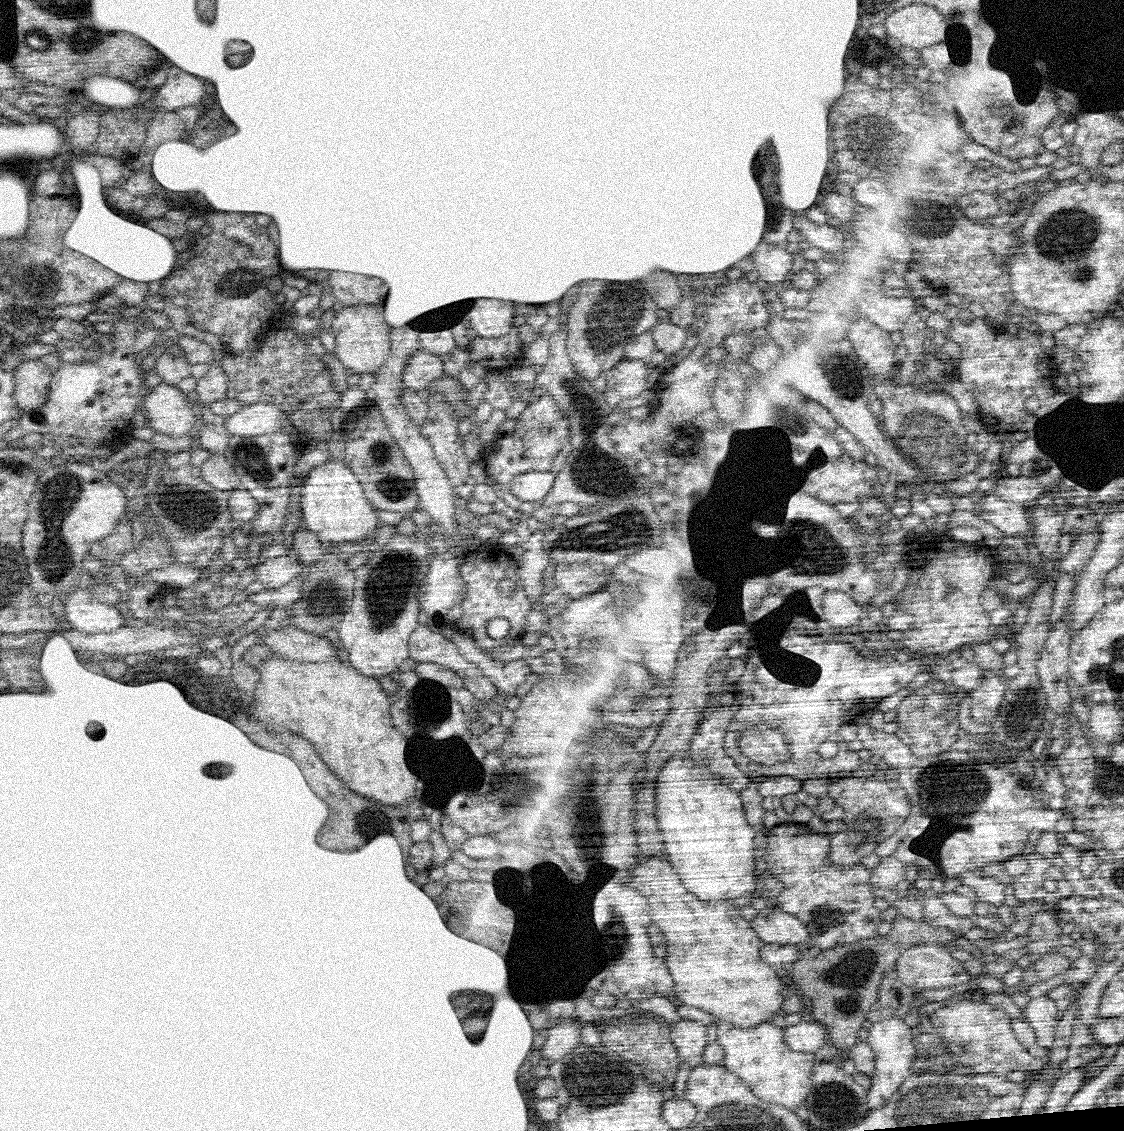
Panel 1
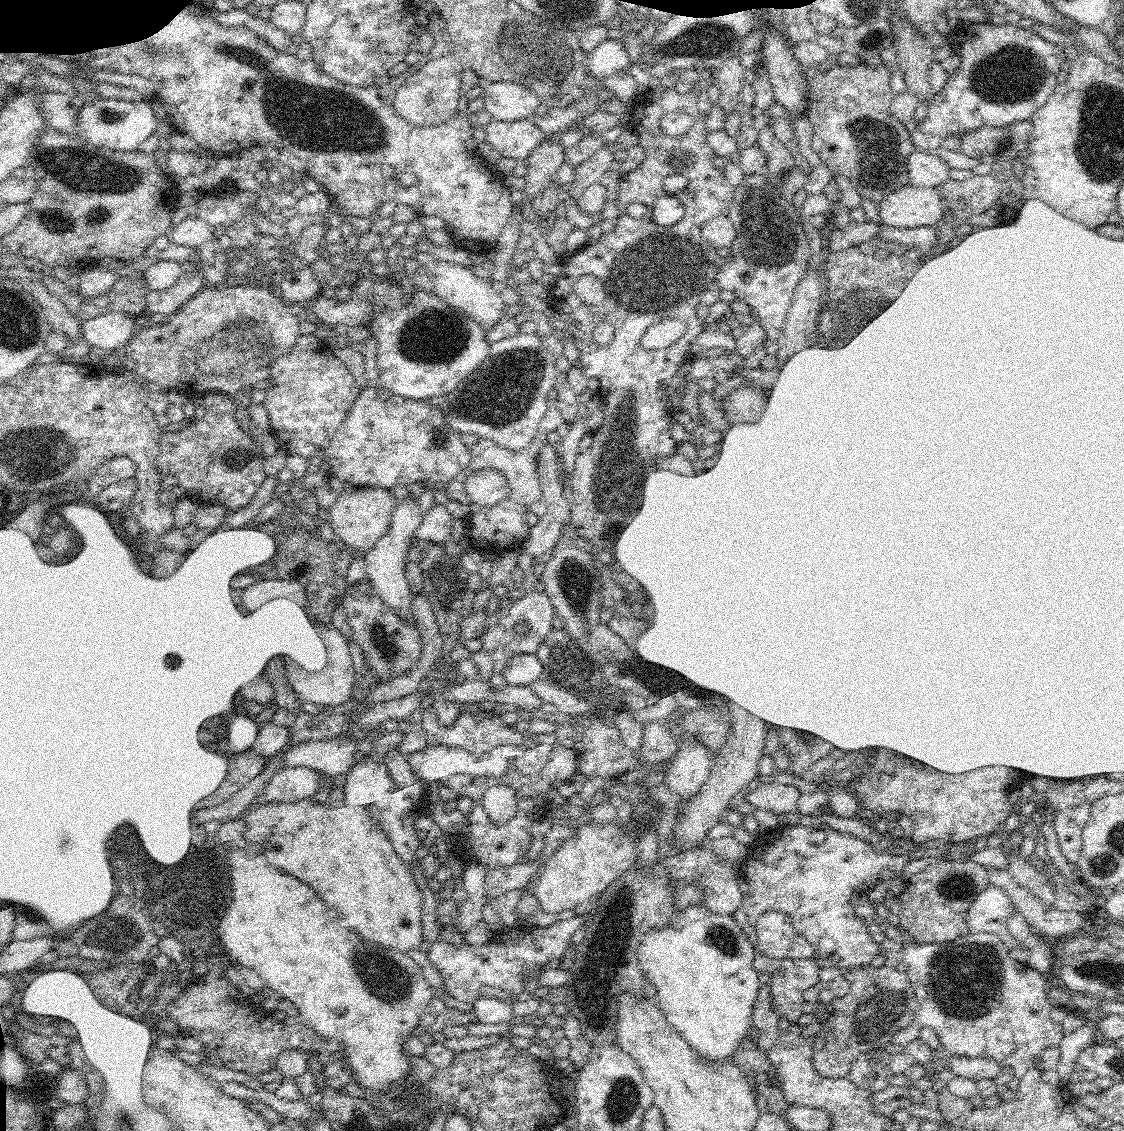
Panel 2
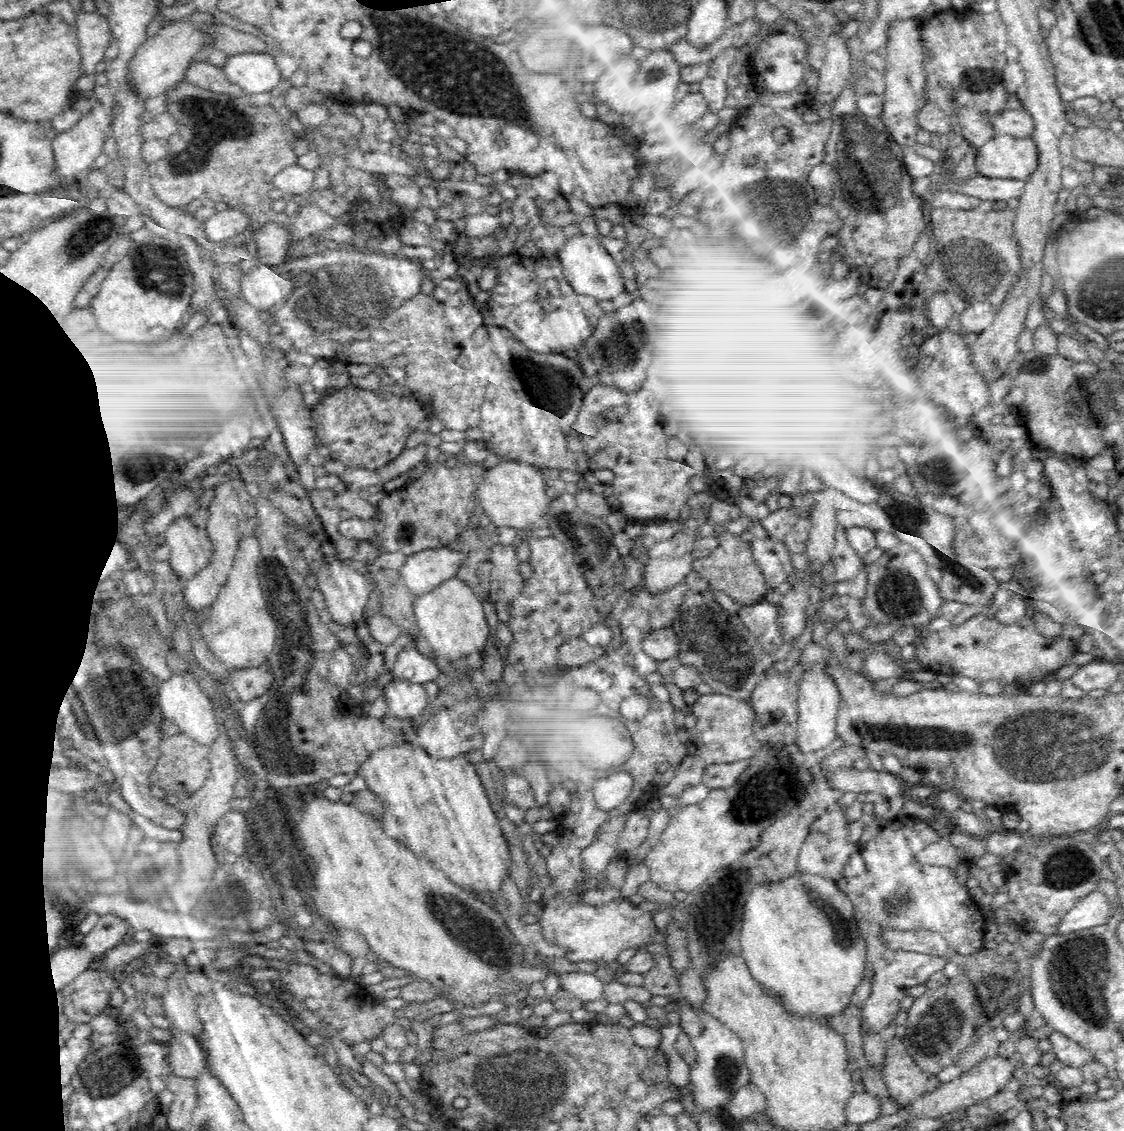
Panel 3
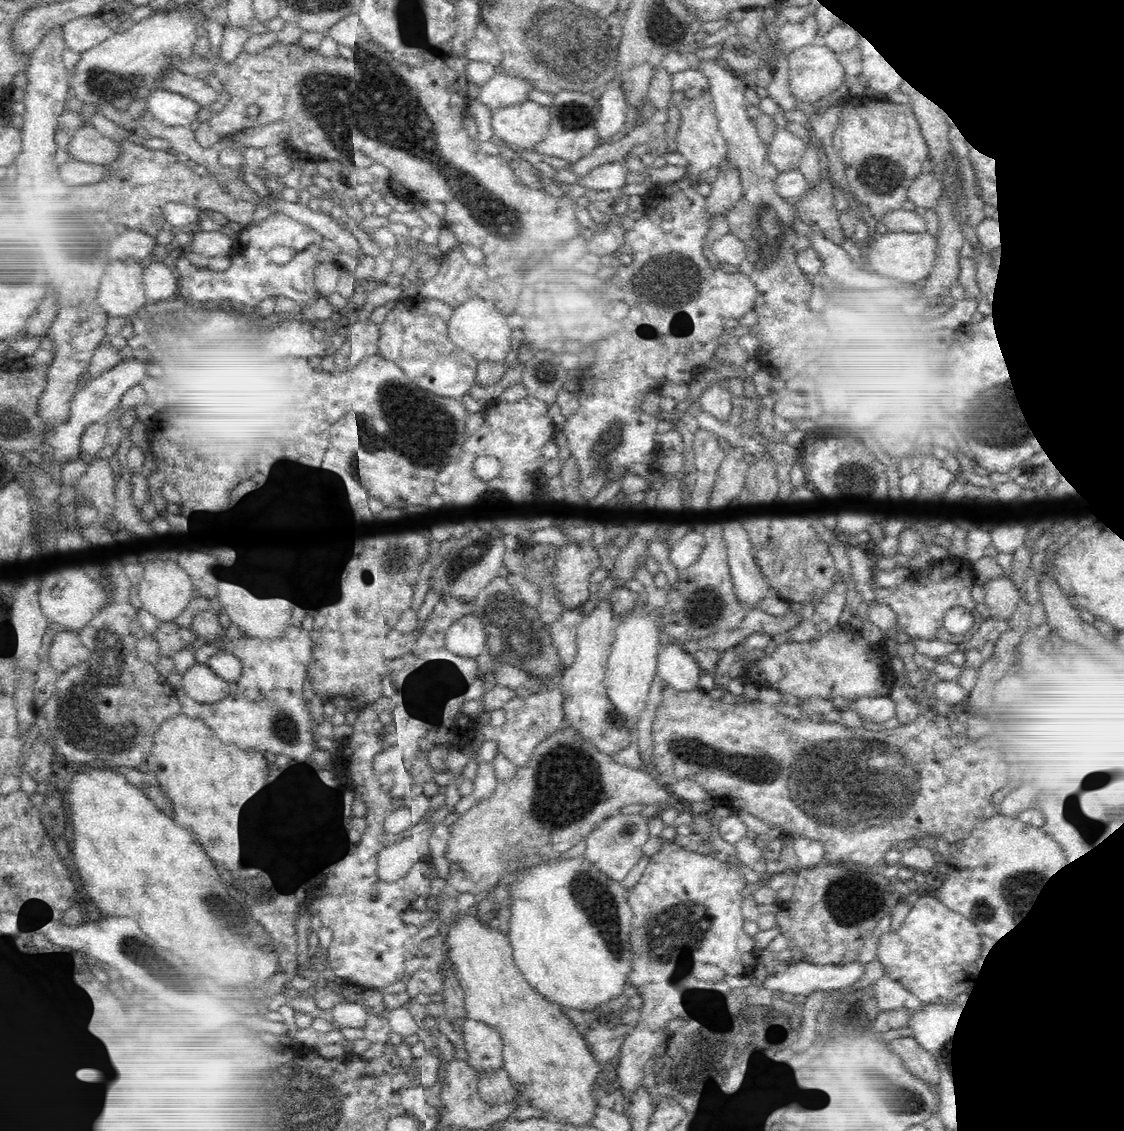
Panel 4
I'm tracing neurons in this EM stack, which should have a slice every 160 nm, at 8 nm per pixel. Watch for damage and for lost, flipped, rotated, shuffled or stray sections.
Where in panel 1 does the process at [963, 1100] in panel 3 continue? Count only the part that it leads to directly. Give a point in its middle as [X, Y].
[774, 926]

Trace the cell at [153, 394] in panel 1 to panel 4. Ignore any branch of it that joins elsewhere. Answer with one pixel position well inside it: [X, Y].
[166, 588]

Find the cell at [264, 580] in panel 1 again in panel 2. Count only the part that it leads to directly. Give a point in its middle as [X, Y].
[270, 740]

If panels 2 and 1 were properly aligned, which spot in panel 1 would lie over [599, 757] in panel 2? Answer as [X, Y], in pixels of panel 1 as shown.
[574, 583]

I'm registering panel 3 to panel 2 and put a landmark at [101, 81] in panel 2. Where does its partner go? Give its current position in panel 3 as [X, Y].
[224, 33]

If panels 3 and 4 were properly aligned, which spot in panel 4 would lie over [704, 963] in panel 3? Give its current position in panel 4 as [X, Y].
[482, 974]

